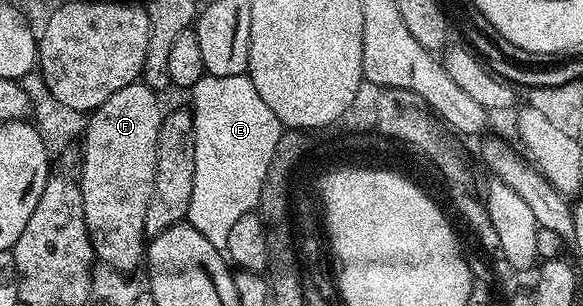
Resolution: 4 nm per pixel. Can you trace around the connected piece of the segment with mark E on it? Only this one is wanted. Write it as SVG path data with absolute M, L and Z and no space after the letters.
M207 75L194 84L192 96L196 179L186 221L208 243L225 250L232 227L263 204L262 188L284 126L246 75Z

